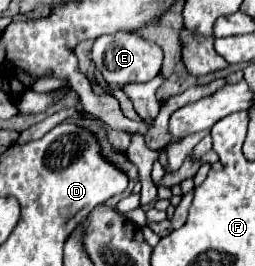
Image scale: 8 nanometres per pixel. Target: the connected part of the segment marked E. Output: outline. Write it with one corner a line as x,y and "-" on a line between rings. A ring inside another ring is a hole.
116,33
116,35
102,35
94,41
92,47
92,61
102,77
110,85
124,85
124,83
146,83
154,79
162,67
162,49
146,41
136,33

